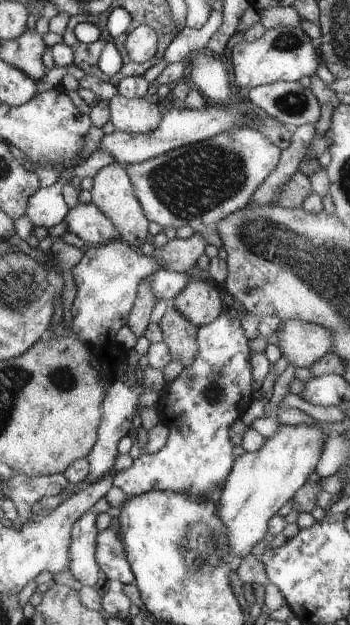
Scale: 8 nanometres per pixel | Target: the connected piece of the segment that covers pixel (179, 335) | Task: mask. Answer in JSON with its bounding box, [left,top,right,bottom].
[158,305,198,367]

